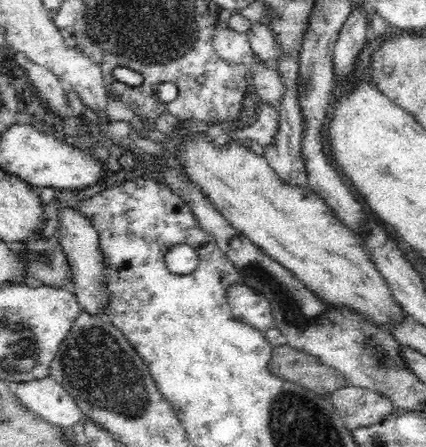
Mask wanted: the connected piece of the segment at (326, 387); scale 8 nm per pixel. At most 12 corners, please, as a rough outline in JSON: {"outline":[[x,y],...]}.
{"outline":[[289,345],[271,351],[267,370],[323,397],[345,386],[335,368]]}

